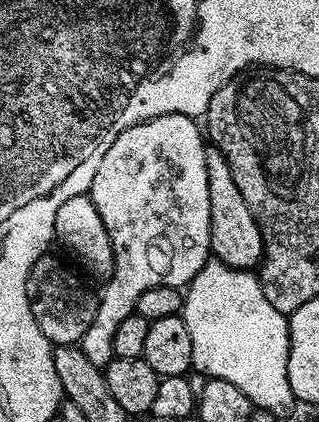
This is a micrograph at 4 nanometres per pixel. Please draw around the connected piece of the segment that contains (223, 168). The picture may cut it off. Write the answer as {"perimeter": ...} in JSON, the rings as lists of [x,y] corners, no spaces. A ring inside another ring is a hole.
{"perimeter":[[[217,150],[208,151],[205,158],[205,170],[209,178],[209,226],[211,227],[211,256],[225,262],[230,268],[258,269],[263,258],[263,239],[261,230],[245,202],[225,154]]]}

